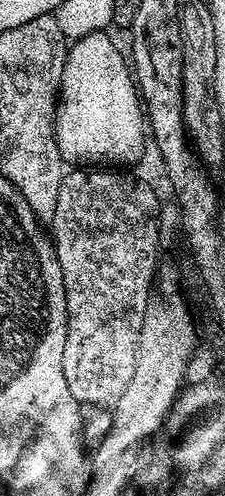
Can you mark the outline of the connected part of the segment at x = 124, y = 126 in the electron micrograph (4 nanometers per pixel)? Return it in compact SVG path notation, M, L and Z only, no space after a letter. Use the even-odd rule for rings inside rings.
M102 31L81 37L68 46L61 76L61 92L57 103L57 118L53 121L57 149L62 162L73 162L79 167L129 167L145 153L147 118L143 102L131 72L130 62L117 50L108 32Z

